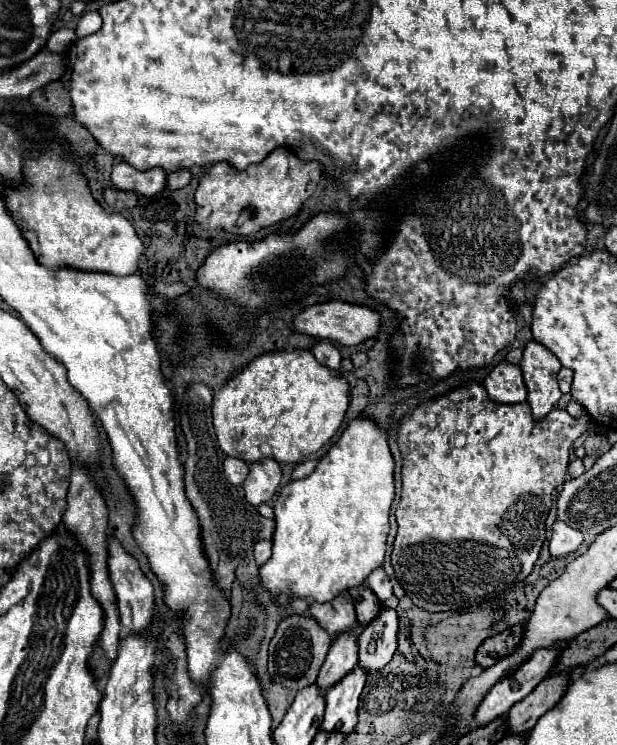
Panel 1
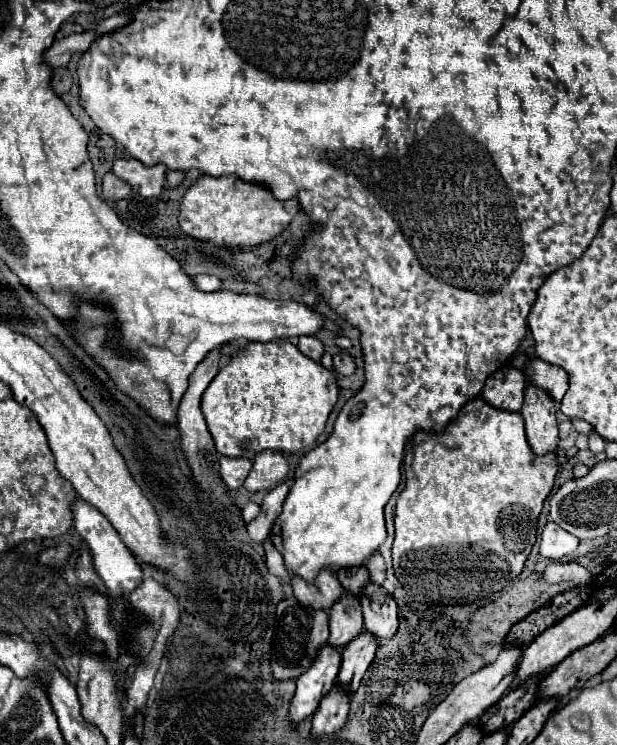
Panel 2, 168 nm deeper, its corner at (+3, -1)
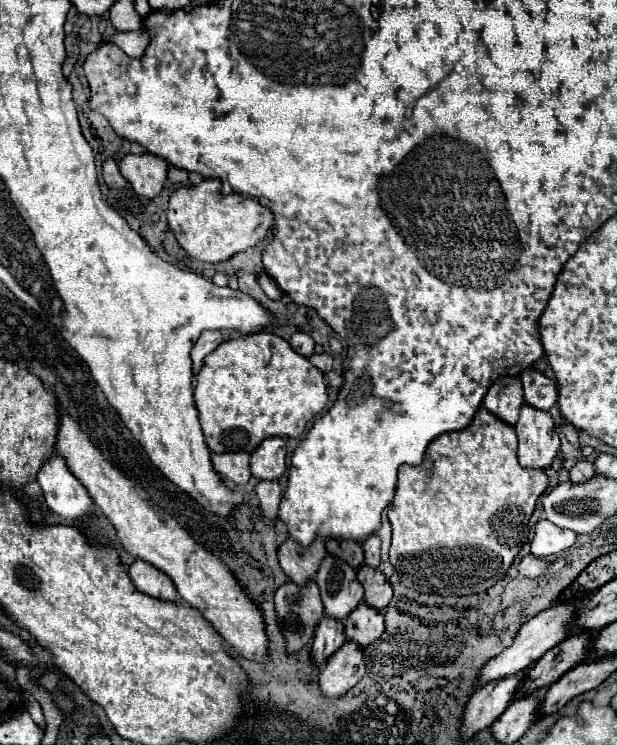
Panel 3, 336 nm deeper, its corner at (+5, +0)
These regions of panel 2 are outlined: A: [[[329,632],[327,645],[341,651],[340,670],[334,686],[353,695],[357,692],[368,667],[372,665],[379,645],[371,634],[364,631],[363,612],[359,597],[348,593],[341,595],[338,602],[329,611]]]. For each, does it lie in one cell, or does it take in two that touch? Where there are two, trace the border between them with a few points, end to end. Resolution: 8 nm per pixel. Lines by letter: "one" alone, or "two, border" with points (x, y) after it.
A: two, border (363, 631), (351, 640), (340, 650)

